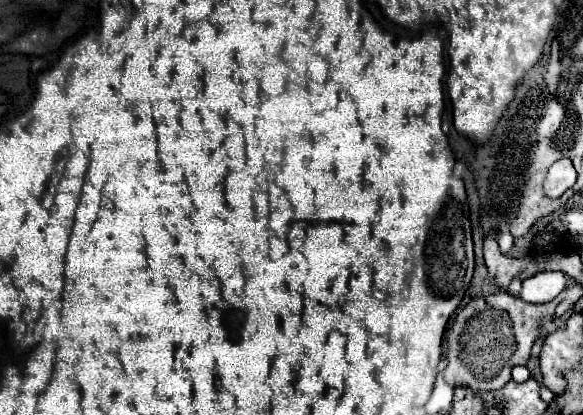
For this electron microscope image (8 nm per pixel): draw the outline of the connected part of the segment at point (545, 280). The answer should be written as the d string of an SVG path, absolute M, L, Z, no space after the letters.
M544 271L522 282L521 299L527 303L549 303L567 285L567 276L559 271Z

